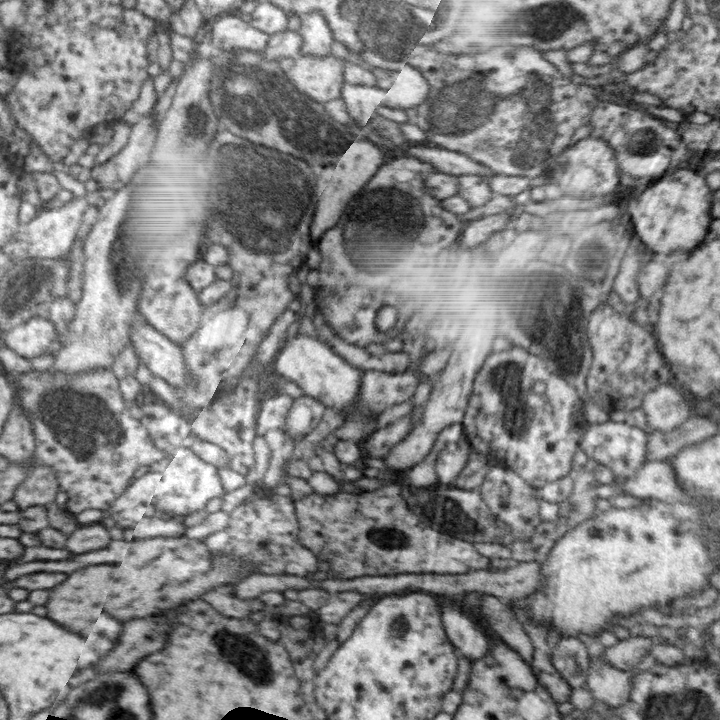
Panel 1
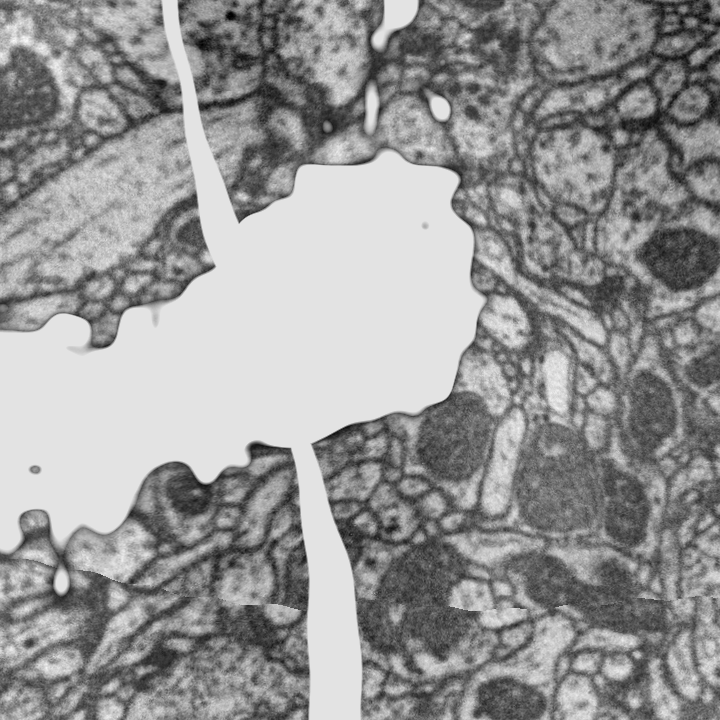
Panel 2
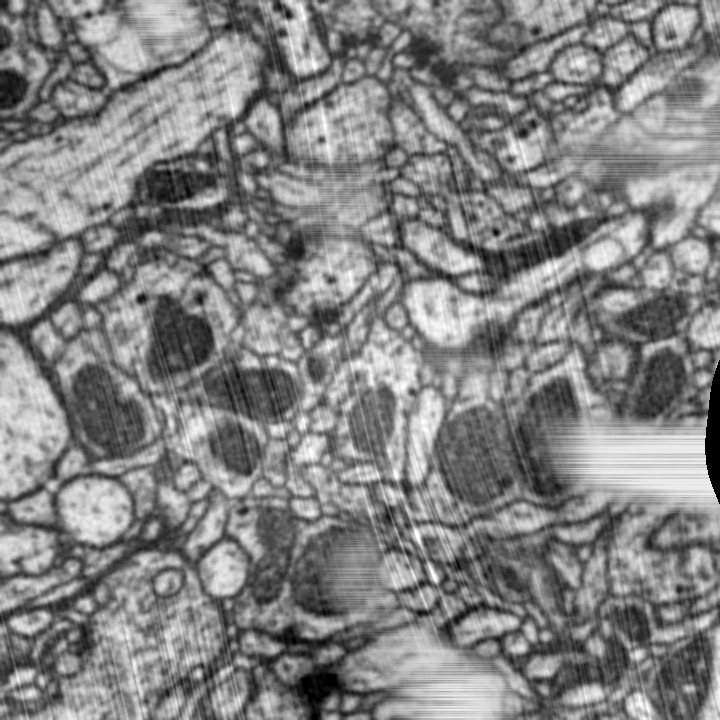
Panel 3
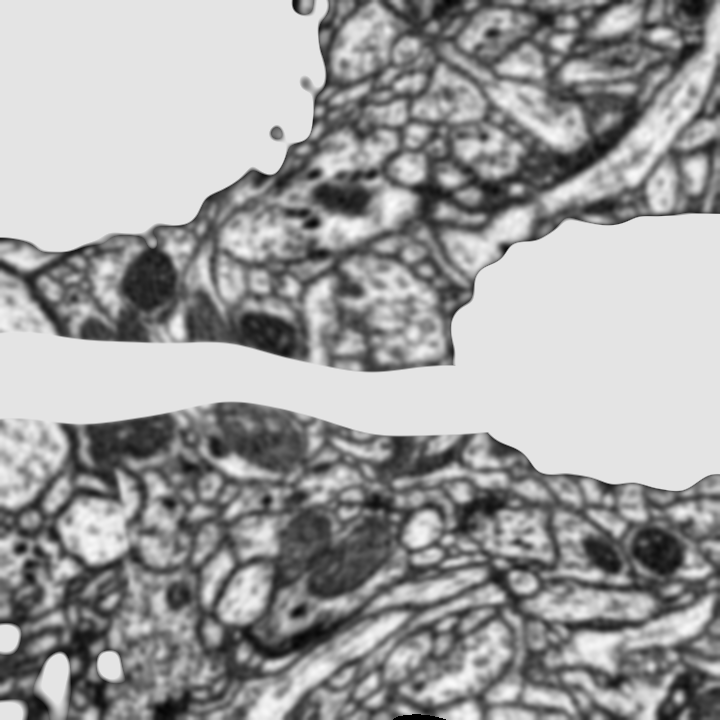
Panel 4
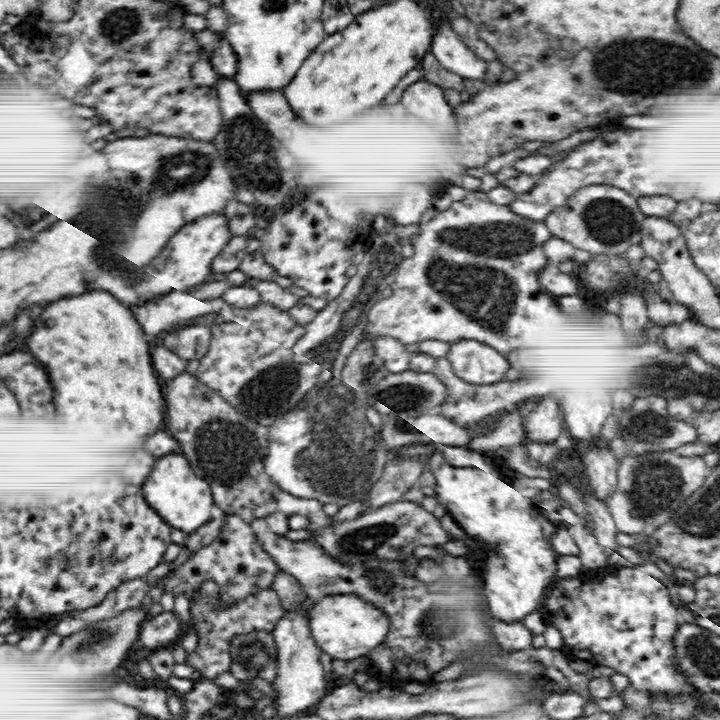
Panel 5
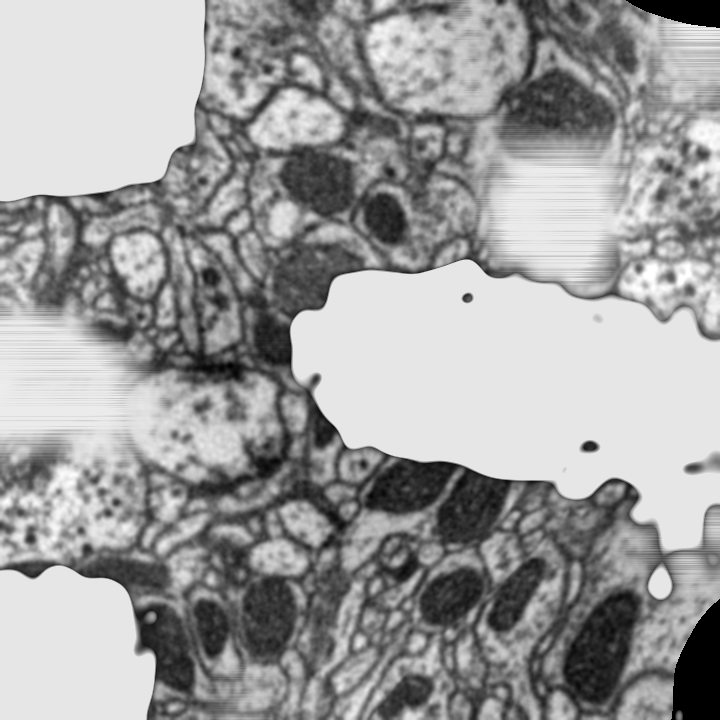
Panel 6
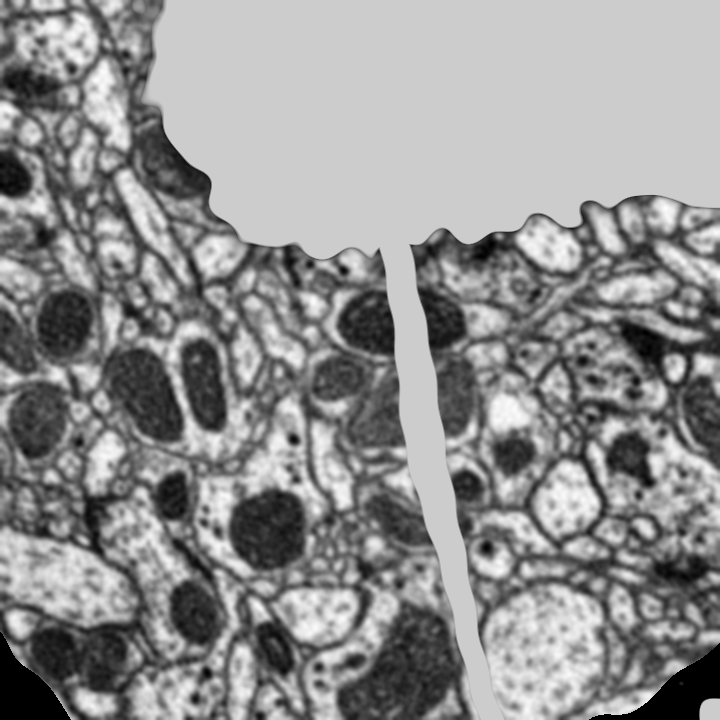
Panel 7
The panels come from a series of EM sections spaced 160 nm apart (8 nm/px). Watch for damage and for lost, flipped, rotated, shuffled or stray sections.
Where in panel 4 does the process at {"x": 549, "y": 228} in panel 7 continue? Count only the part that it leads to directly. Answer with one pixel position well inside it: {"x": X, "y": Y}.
{"x": 246, "y": 596}

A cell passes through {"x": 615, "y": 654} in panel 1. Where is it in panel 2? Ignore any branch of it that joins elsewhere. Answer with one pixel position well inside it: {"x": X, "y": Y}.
{"x": 45, "y": 155}

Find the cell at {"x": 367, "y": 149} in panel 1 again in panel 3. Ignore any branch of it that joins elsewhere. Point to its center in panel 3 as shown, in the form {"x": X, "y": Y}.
{"x": 426, "y": 420}

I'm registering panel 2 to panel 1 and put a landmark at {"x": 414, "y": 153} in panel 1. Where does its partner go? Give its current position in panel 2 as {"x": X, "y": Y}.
{"x": 438, "y": 529}

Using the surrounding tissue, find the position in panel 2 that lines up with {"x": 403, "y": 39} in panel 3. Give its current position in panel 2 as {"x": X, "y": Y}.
{"x": 464, "y": 51}

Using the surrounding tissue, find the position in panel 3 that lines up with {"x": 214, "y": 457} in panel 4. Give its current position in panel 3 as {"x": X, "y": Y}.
{"x": 189, "y": 467}

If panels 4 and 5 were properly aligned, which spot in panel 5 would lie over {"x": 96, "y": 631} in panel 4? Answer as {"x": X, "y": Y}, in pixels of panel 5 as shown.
{"x": 172, "y": 595}

